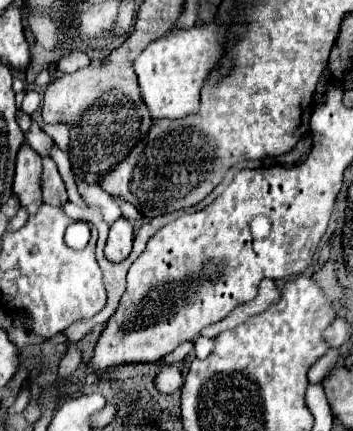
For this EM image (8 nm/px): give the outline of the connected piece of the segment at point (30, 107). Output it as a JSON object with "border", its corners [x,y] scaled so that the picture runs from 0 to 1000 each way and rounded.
{"border":[[[76,209],[71,227],[65,227],[65,241],[59,241],[59,255],[71,265],[93,265],[110,246],[116,246],[116,218],[105,209]]]}

